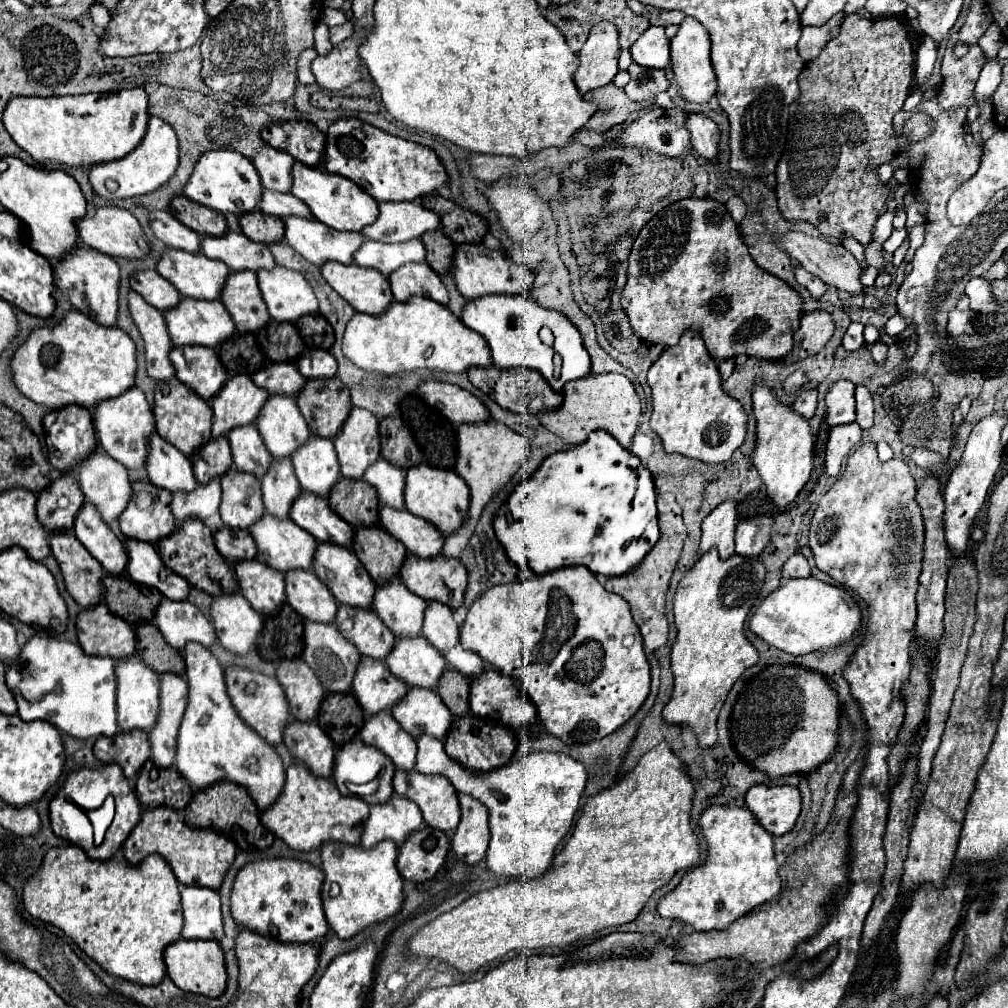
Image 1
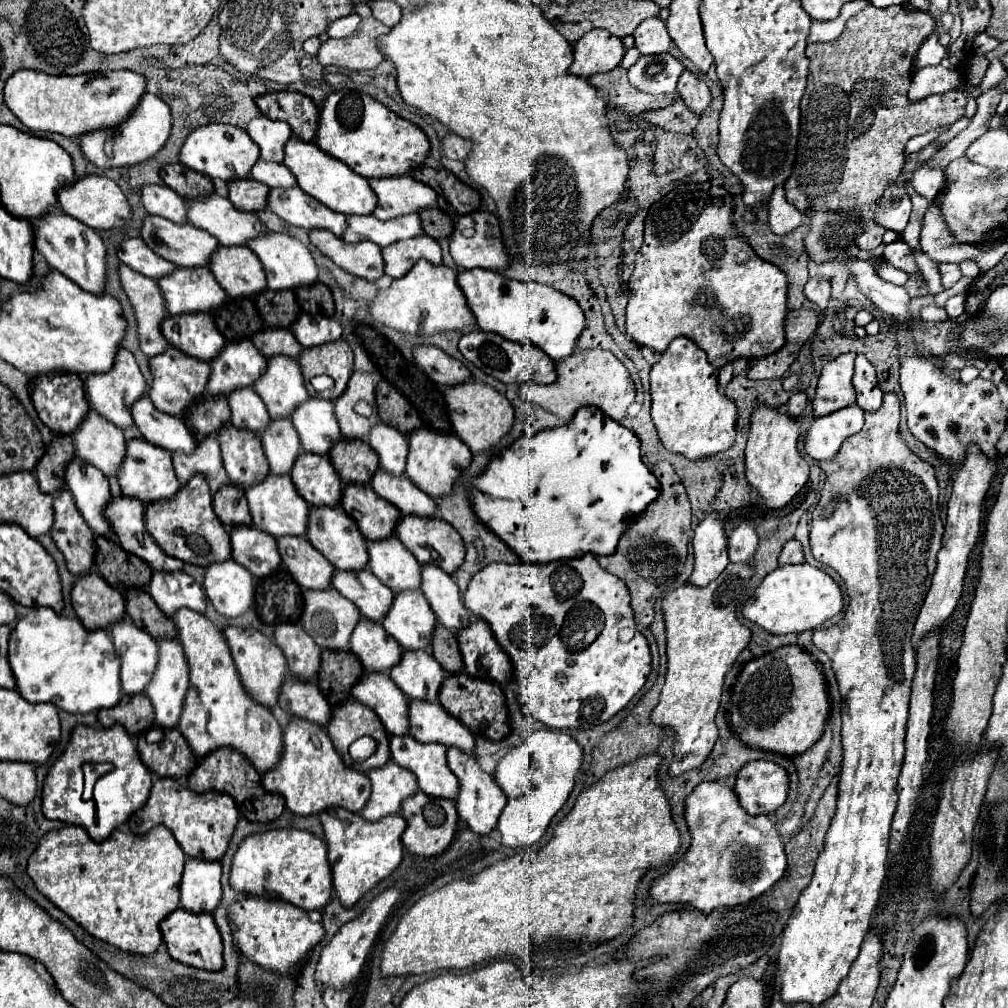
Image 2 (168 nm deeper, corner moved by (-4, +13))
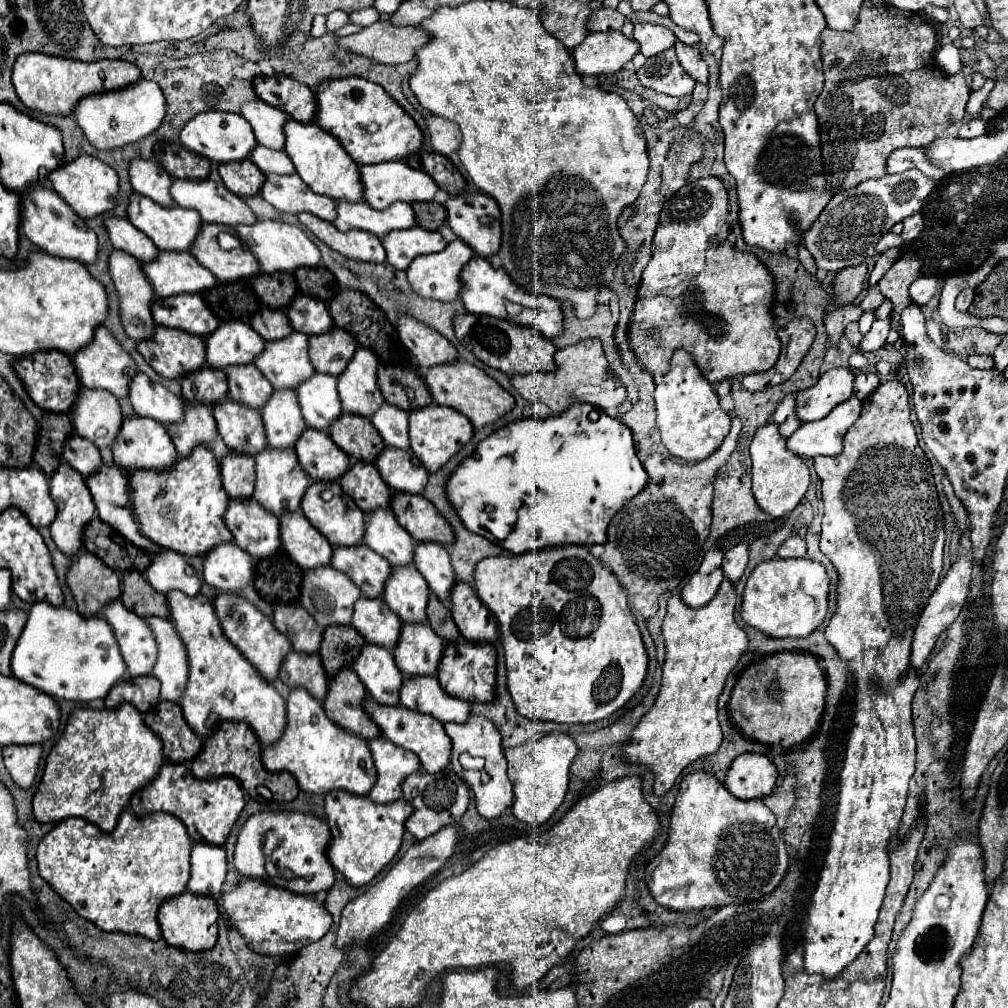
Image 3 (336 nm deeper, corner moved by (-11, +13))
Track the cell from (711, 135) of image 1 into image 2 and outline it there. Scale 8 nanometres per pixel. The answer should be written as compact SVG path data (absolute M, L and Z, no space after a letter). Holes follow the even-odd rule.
M685 70L681 74L677 92L679 92L681 100L685 102L685 106L689 106L689 110L695 112L699 118L705 114L705 110L711 104L711 92L709 92L707 84L699 76L691 74L689 70Z

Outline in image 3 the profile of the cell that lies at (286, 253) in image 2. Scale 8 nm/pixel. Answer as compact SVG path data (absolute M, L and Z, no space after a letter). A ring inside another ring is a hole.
M258 220L250 226L234 226L238 238L248 244L250 252L256 256L260 270L266 274L272 272L294 272L300 266L318 266L320 264L320 250L316 248L316 244L304 234L304 230L300 230L298 226L286 224L286 222L278 222L278 220Z

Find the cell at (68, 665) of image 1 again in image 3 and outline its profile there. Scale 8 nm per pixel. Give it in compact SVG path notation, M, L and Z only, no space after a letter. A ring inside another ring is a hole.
M36 602L12 652L12 674L54 698L90 702L104 698L126 676L126 664L112 628L102 616L84 618L70 608Z

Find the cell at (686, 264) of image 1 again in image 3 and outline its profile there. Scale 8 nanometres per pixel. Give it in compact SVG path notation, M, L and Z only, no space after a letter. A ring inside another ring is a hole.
M700 178L682 186L666 200L652 242L652 258L642 272L638 300L628 330L630 350L638 366L650 374L666 374L674 350L686 350L700 372L718 384L736 376L766 372L774 366L780 354L780 340L770 314L774 302L774 280L766 266L754 254L738 252L728 242L728 192L718 178Z

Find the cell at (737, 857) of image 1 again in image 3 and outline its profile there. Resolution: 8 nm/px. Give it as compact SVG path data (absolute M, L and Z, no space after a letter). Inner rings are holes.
M690 772L680 782L680 792L672 808L670 834L666 846L646 864L644 882L652 898L674 912L700 912L728 904L744 904L770 894L786 876L790 864L788 848L780 836L774 814L762 800L742 802L734 798L726 786L708 772Z

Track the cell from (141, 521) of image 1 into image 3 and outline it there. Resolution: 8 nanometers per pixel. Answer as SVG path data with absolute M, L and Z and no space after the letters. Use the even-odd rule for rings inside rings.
M136 414L124 418L116 442L112 444L112 454L114 454L114 464L118 464L124 470L132 470L132 468L168 470L178 456L166 428L160 422L154 422L152 418L138 418Z

